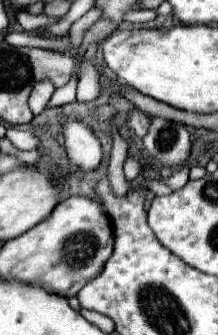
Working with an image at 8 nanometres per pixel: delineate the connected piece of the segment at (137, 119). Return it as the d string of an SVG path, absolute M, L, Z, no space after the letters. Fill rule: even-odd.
M132 110L130 114L128 114L128 126L136 132L136 136L144 136L146 134L146 130L148 130L148 124L150 124L150 116L146 116L144 112L140 112L140 110Z

